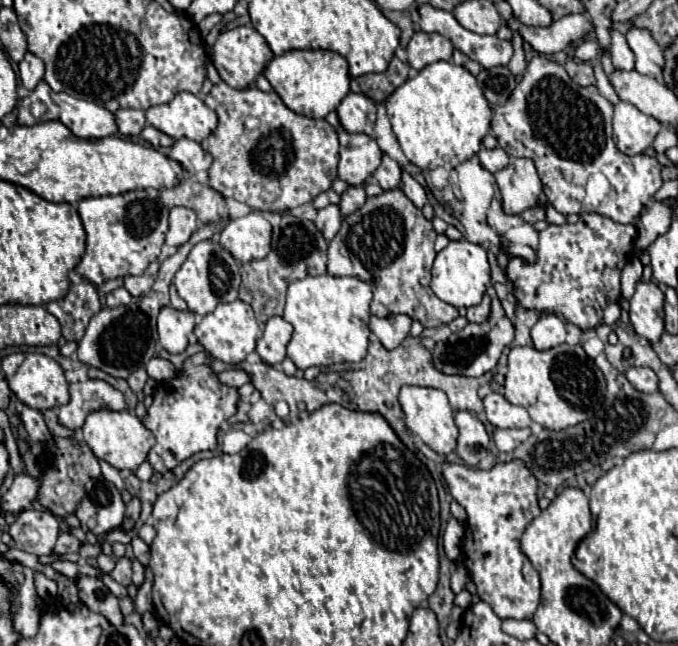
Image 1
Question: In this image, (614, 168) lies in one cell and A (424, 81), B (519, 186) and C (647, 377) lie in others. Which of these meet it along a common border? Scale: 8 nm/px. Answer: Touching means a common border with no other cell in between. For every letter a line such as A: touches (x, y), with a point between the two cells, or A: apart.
A: touches (491, 119)
B: touches (535, 168)
C: apart

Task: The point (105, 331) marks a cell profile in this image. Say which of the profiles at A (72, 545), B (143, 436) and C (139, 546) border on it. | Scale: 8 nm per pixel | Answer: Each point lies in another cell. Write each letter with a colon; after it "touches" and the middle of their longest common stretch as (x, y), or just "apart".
A: apart
B: apart
C: apart

